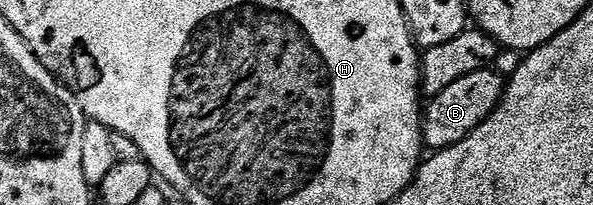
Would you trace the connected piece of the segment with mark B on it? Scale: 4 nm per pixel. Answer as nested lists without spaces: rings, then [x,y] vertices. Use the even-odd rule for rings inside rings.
[[[482,68],[465,78],[457,78],[453,86],[441,90],[441,94],[430,97],[428,106],[423,112],[423,143],[428,149],[438,150],[460,144],[481,122],[493,114],[505,93],[505,80],[491,68]]]

